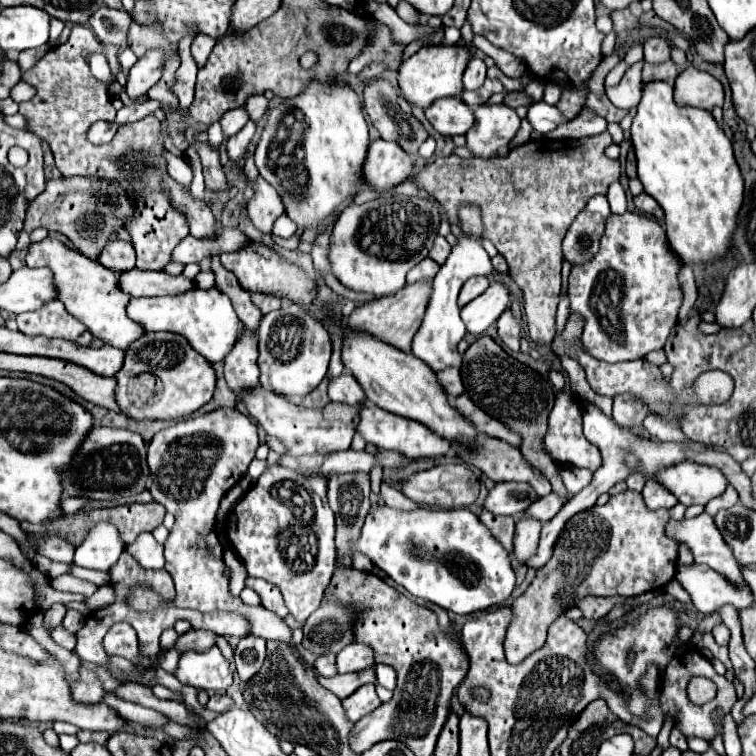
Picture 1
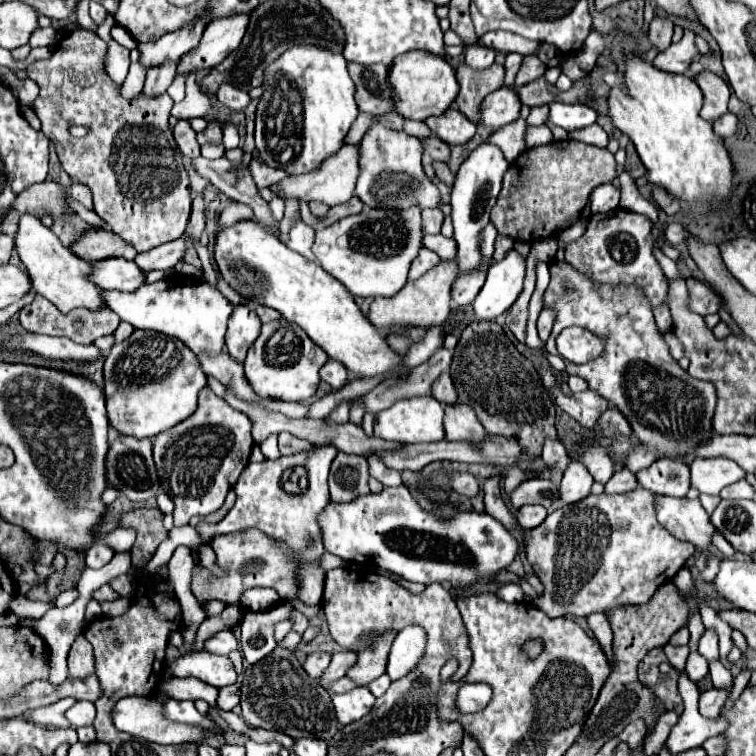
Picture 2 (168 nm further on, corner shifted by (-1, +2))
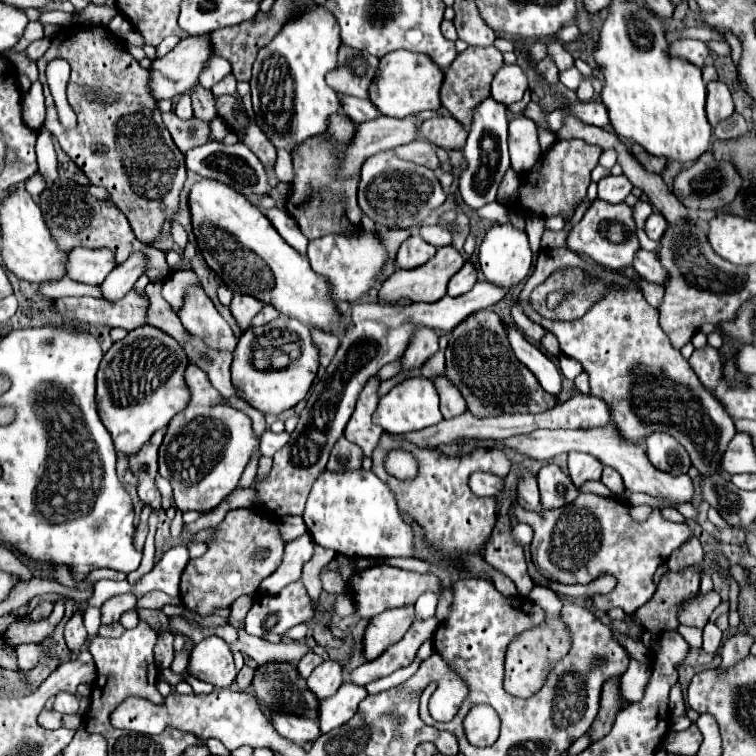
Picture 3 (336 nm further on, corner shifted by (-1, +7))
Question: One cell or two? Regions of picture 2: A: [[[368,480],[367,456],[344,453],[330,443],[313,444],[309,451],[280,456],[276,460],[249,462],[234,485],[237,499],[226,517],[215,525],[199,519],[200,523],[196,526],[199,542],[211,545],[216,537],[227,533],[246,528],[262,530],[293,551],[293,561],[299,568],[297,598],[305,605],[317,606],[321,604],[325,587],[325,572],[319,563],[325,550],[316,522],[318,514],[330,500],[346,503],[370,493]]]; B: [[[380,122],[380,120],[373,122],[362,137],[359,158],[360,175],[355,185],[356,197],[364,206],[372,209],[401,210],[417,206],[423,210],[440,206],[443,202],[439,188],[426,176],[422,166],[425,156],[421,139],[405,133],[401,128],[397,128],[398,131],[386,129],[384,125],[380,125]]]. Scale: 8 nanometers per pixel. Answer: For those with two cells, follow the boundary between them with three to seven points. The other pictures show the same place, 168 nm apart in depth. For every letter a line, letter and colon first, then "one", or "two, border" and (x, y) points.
A: two, border (339, 451), (331, 460), (327, 476), (327, 487), (331, 499)
B: one

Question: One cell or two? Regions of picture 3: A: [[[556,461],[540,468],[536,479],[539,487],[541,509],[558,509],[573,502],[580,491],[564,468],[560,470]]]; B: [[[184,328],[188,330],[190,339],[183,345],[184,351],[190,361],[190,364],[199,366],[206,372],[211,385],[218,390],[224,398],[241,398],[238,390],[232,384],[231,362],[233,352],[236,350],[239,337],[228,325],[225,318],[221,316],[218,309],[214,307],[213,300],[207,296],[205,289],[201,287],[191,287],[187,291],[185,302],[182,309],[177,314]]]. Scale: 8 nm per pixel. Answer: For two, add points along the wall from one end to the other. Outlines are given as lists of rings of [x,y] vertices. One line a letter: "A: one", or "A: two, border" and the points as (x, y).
A: one
B: two, border (190, 336), (192, 334), (198, 337), (212, 349), (228, 350), (232, 353)

